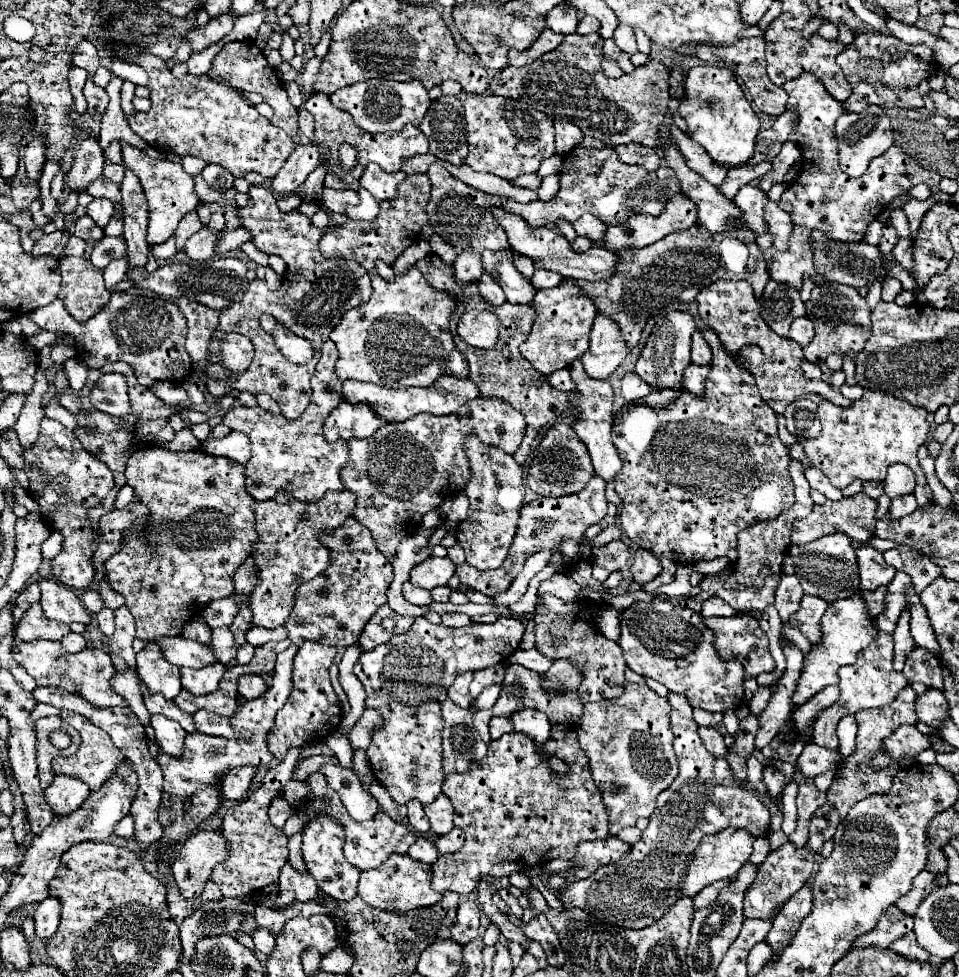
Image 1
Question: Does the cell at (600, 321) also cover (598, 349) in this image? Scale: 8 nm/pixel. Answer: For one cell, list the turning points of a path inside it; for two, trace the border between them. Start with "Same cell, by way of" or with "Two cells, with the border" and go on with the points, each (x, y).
Same cell, by way of (606, 340), (599, 349)

